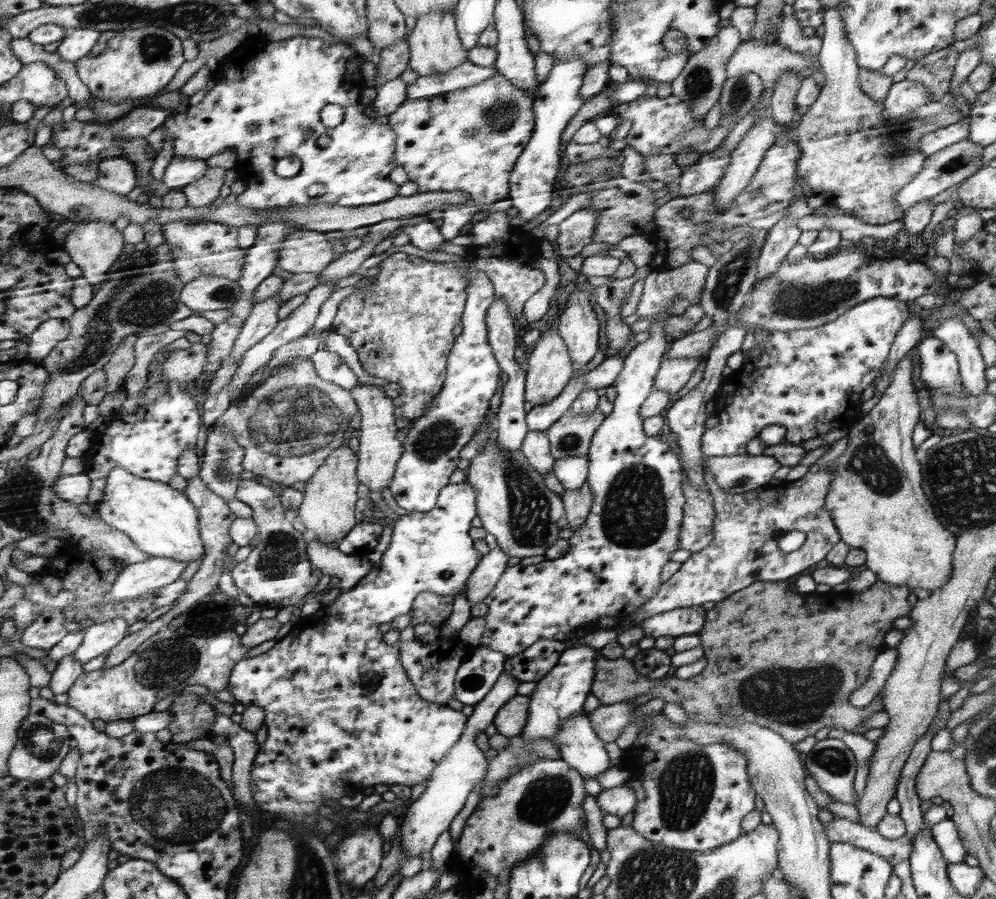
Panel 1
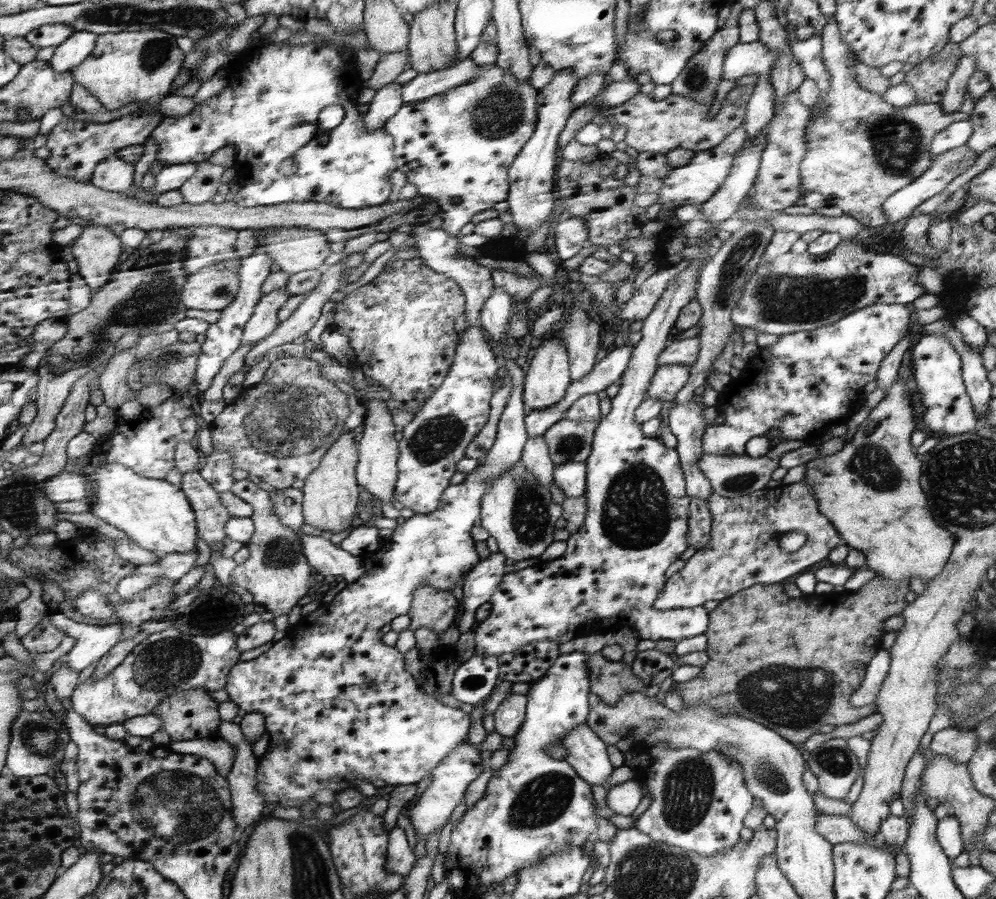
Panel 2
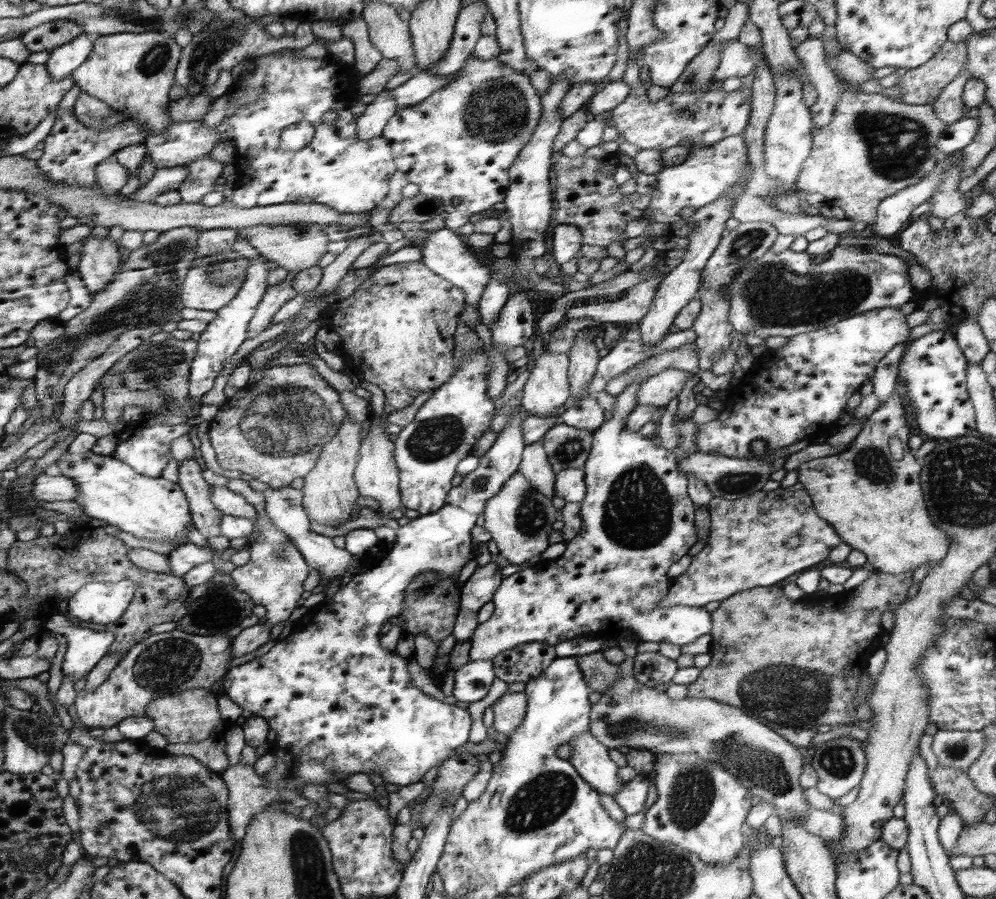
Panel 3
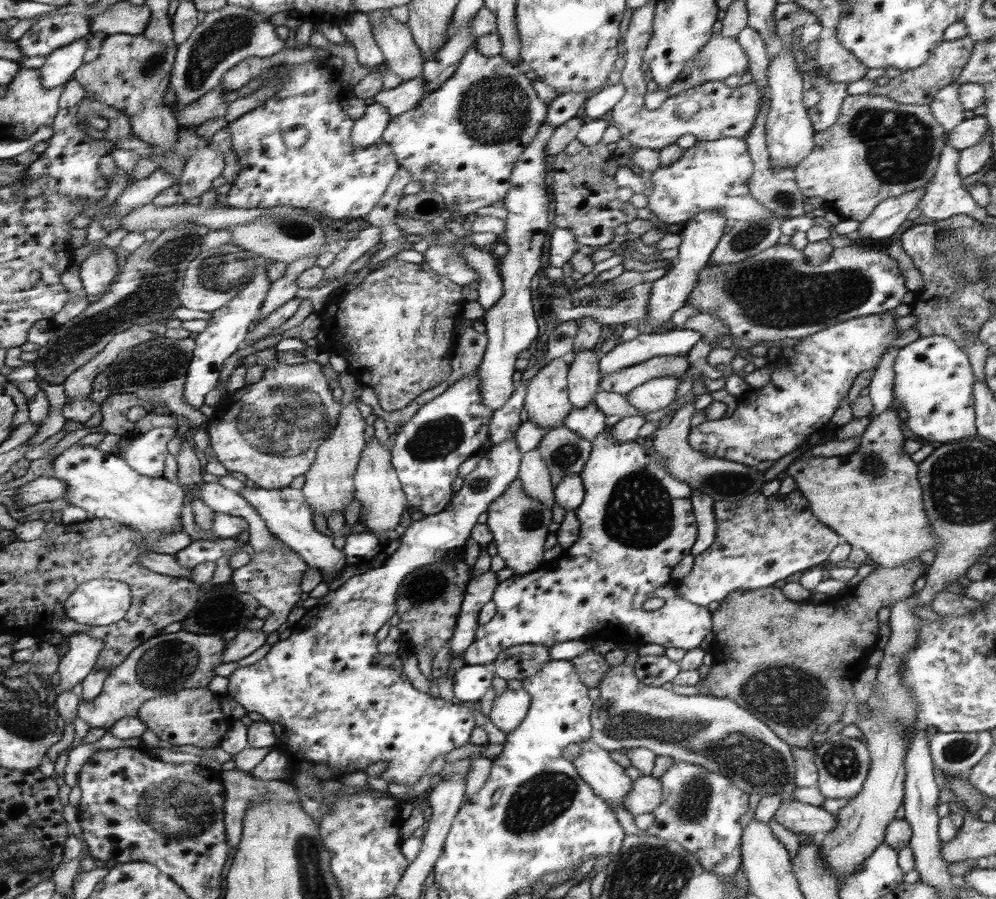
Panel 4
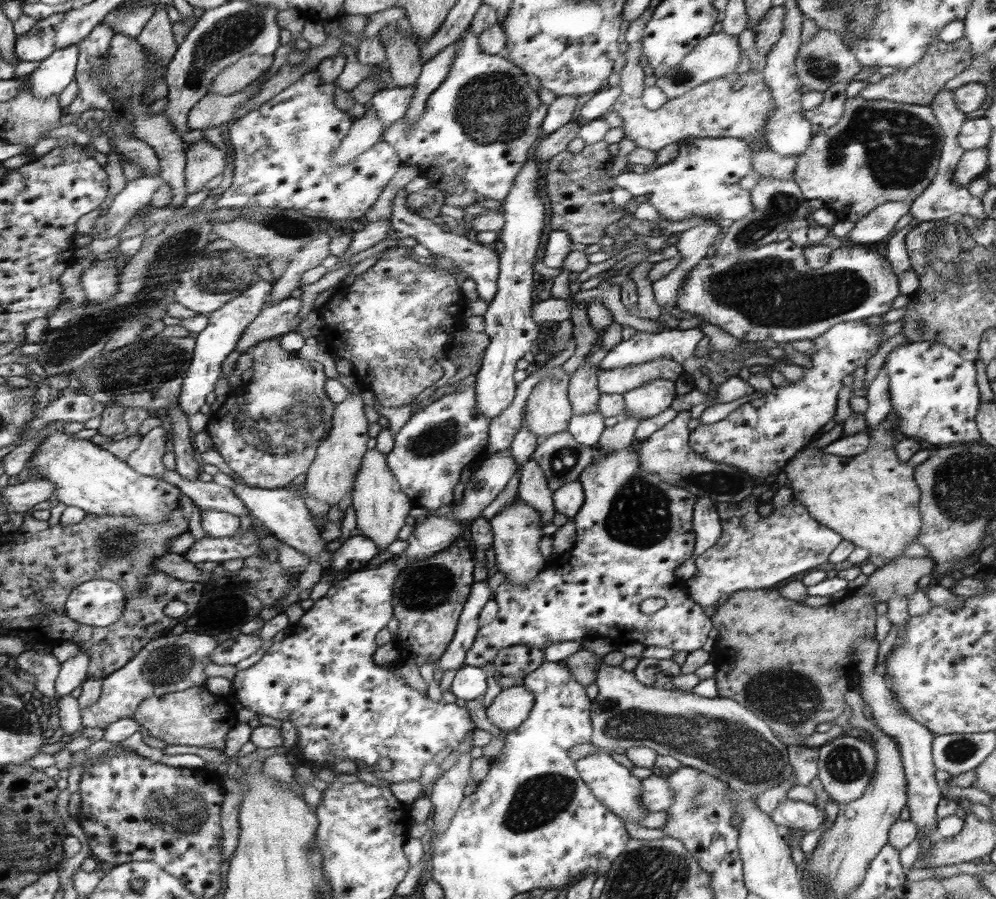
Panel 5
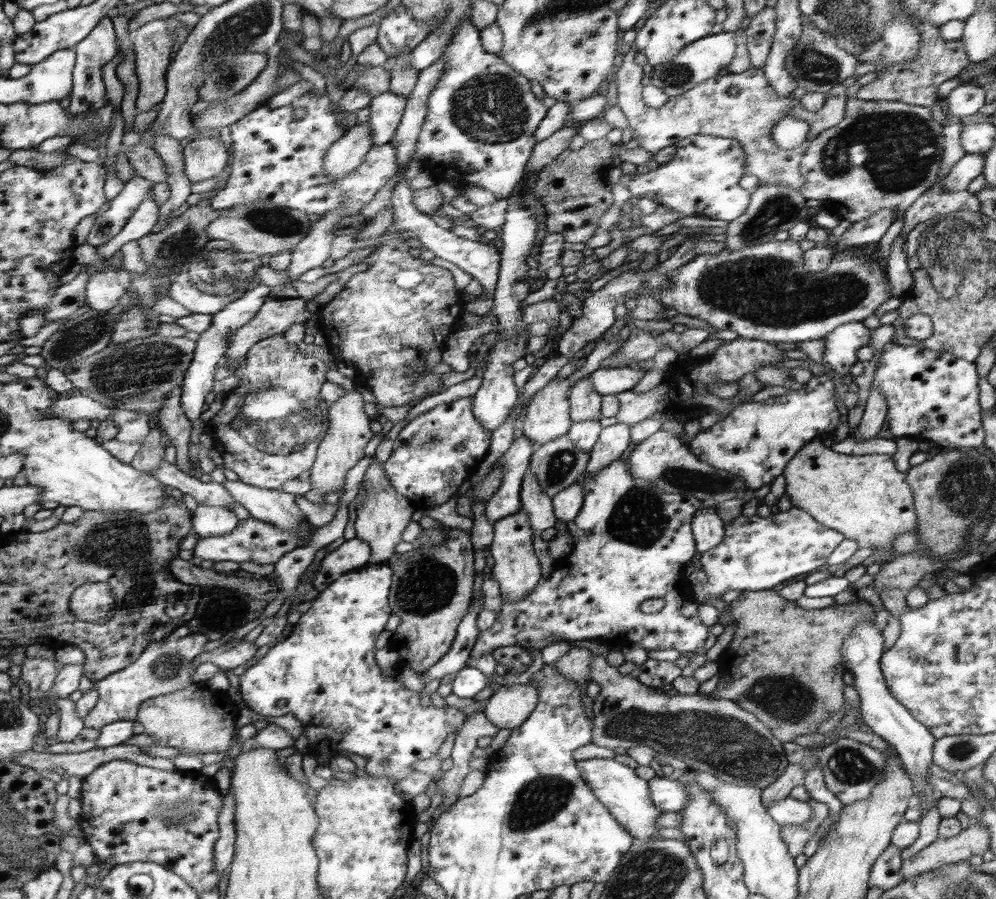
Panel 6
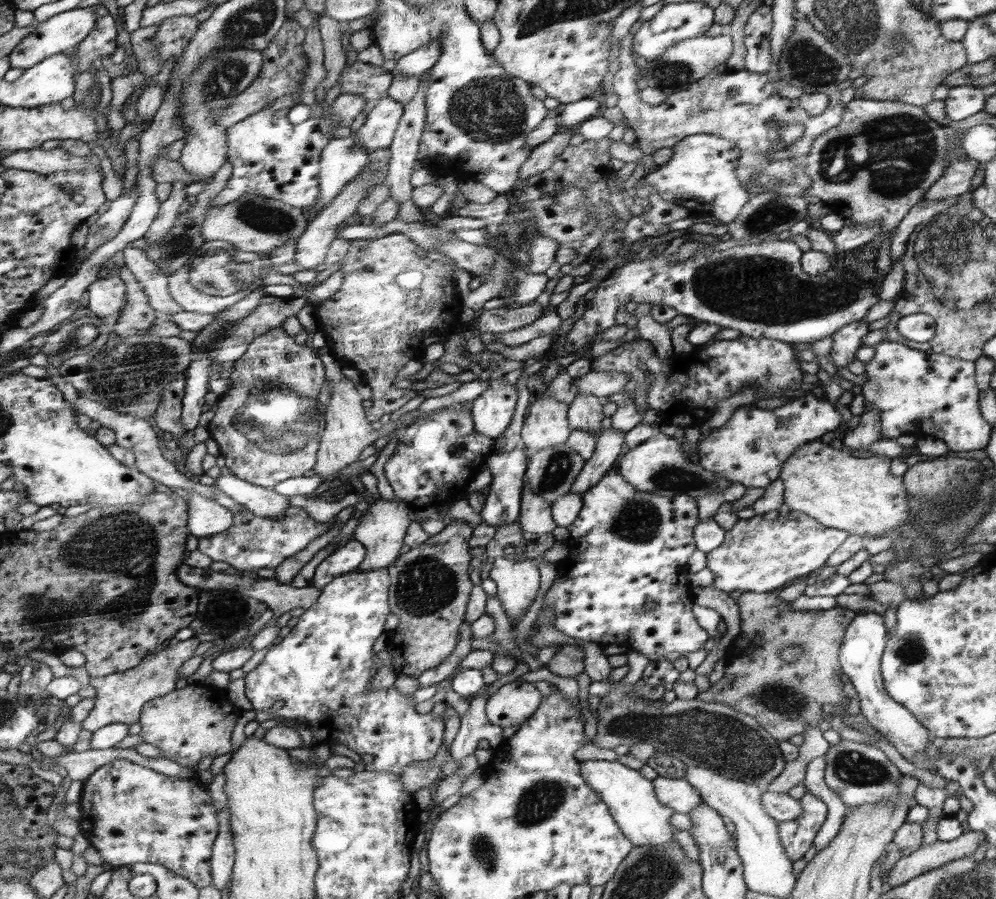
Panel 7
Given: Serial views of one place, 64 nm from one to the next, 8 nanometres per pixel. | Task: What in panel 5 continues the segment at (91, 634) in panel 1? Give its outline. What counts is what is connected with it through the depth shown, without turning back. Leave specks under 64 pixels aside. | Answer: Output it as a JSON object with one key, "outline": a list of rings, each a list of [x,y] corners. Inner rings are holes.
{"outline":[[[79,646],[77,654],[61,664],[59,676],[55,681],[55,695],[68,696],[80,687],[88,677],[89,664],[89,652],[86,648]]]}

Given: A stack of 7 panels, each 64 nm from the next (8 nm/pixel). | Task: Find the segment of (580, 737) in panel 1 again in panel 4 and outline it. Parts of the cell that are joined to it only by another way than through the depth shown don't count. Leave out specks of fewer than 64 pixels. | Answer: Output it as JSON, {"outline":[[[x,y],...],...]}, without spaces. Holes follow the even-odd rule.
{"outline":[[[591,739],[578,743],[578,746],[582,752],[573,761],[577,773],[608,804],[623,806],[631,788],[634,787],[634,780],[627,775],[626,769],[614,762],[610,751],[600,748]]]}

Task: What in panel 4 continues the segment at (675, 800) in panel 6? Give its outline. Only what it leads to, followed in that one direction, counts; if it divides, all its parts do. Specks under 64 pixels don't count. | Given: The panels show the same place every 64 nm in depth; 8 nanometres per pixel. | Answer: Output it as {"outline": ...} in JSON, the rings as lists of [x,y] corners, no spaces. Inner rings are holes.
{"outline":[[[651,774],[642,775],[634,781],[634,787],[631,788],[631,792],[628,794],[626,803],[623,806],[634,817],[652,813],[663,801],[662,793],[662,785],[659,778],[654,778]]]}

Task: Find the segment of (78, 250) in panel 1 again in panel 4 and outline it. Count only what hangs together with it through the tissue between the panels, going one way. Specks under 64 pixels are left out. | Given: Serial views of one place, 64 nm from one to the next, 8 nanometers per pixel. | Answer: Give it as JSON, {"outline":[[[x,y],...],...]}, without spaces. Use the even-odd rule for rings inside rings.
{"outline":[[[108,248],[96,250],[79,266],[78,276],[80,276],[82,288],[91,299],[106,295],[108,286],[114,282],[116,274],[120,272],[116,254]]]}

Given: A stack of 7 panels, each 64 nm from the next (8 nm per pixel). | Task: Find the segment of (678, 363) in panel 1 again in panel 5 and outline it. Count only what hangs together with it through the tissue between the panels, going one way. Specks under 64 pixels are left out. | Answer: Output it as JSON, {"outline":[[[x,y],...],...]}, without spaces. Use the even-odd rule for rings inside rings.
{"outline":[[[656,379],[650,383],[629,390],[623,394],[627,411],[634,414],[634,418],[650,418],[664,415],[670,407],[672,400],[677,396],[676,383],[668,379]]]}

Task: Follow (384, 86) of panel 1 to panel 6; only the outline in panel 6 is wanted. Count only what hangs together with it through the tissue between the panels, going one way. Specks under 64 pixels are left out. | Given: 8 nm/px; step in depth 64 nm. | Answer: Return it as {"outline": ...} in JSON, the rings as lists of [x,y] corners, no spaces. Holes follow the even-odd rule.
{"outline":[[[368,121],[359,125],[351,122],[349,130],[327,150],[324,157],[324,168],[333,183],[338,177],[362,164],[364,156],[373,147],[373,134]]]}

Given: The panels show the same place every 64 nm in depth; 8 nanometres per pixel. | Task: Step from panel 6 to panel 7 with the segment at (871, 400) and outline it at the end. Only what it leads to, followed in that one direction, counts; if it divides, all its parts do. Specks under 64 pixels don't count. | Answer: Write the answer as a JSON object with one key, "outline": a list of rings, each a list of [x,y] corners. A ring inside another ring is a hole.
{"outline":[[[872,407],[871,409],[866,409],[859,416],[859,423],[852,430],[845,433],[842,442],[852,449],[862,449],[866,452],[872,442],[883,437],[879,408]]]}

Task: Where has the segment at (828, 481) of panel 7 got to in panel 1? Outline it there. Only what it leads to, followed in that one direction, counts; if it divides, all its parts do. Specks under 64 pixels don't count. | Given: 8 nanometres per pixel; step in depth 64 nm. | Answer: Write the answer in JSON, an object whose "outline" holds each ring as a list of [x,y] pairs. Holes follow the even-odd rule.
{"outline":[[[908,354],[896,365],[890,385],[884,390],[880,401],[849,430],[847,449],[819,470],[830,469],[833,472],[826,509],[834,518],[841,541],[864,551],[866,568],[872,570],[882,582],[906,586],[910,590],[923,588],[932,591],[951,579],[956,536],[937,519],[922,489],[920,462],[916,460],[912,446],[912,430],[920,422],[922,410],[918,404],[912,370],[914,360]]]}

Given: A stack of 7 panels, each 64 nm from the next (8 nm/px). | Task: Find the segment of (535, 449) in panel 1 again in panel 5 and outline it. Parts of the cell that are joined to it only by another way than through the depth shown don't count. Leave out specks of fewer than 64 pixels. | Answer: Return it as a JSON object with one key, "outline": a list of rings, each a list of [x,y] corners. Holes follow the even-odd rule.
{"outline":[[[530,457],[521,466],[519,476],[517,496],[532,505],[540,513],[541,523],[544,526],[552,523],[556,513],[553,492],[548,488],[548,482],[544,478],[545,474],[540,463]]]}

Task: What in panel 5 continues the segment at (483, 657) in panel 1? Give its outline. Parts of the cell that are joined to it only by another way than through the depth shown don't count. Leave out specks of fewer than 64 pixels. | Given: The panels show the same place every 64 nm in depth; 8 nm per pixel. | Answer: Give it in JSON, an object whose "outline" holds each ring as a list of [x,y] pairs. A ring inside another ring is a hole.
{"outline":[[[466,664],[457,670],[450,691],[454,697],[466,701],[483,698],[487,691],[488,674],[482,667]]]}

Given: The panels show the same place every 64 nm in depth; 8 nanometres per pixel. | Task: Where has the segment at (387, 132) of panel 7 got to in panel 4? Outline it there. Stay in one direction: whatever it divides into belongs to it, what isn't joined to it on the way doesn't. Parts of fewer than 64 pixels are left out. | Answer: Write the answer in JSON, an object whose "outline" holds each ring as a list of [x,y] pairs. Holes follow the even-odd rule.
{"outline":[[[420,75],[412,80],[402,81],[395,88],[391,88],[391,86],[390,89],[384,88],[374,97],[388,109],[391,118],[394,118],[416,108],[425,93],[425,88],[427,88],[427,84]]]}

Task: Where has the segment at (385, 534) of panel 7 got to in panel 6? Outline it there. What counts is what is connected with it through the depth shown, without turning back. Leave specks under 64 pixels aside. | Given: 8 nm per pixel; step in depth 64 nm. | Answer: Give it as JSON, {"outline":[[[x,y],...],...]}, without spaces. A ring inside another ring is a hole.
{"outline":[[[376,455],[366,461],[369,466],[362,480],[362,489],[366,491],[362,501],[357,502],[357,517],[355,521],[356,537],[365,540],[371,545],[371,559],[368,566],[380,566],[388,564],[392,555],[396,555],[394,548],[402,541],[402,532],[411,520],[416,518],[415,507],[408,500],[392,488],[390,477],[383,469],[383,464],[378,463]]]}

